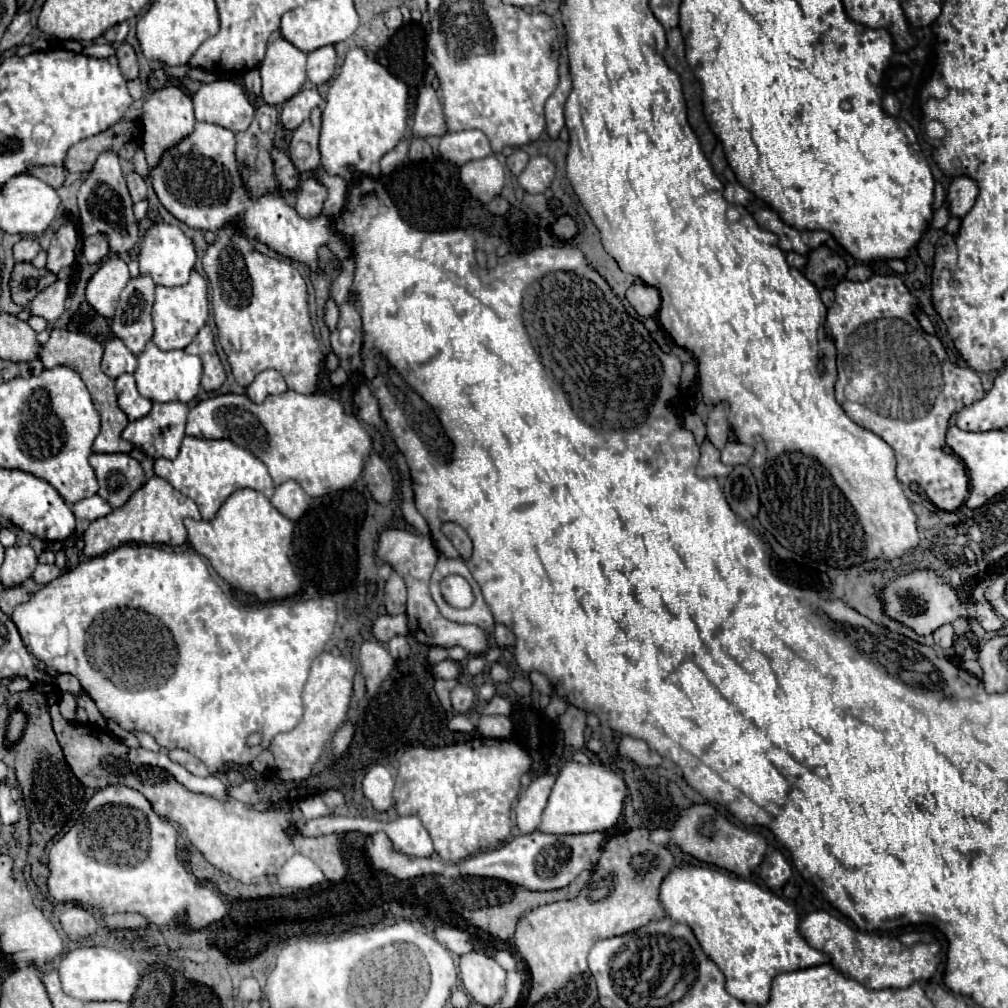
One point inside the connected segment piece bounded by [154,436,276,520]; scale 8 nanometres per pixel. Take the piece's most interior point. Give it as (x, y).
(208, 471)

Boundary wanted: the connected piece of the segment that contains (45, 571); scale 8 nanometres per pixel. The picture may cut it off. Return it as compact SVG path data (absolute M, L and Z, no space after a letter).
M38 564L38 568L34 570L34 580L38 584L48 584L50 580L58 578L62 574L62 570L56 566L56 564Z

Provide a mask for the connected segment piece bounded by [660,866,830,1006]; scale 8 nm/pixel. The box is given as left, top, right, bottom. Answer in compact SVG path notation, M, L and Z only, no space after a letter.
M676 866L670 876L662 882L660 888L660 900L666 908L666 914L672 920L678 920L682 924L688 924L698 942L702 944L702 950L718 964L726 978L726 990L742 1000L744 1004L768 1004L770 1000L770 986L774 976L784 972L794 972L802 968L812 968L830 962L830 956L808 946L806 940L800 934L800 920L796 914L796 908L782 900L780 896L772 894L766 888L760 888L758 884L750 880L742 880L734 874L718 872L718 868L702 868L702 866Z

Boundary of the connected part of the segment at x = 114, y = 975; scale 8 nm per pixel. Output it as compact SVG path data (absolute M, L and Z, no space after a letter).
M86 946L86 948L70 950L68 954L62 956L58 970L64 992L82 1002L90 1002L90 1000L130 1002L140 980L138 968L126 956L104 946Z

